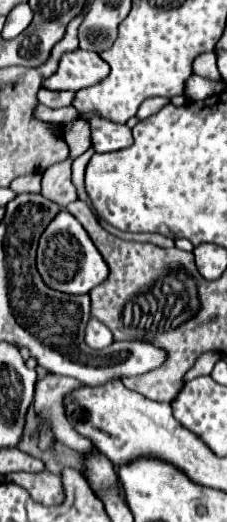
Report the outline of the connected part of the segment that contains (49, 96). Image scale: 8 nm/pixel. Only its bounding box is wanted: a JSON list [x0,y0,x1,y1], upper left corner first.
[37,89,75,109]

